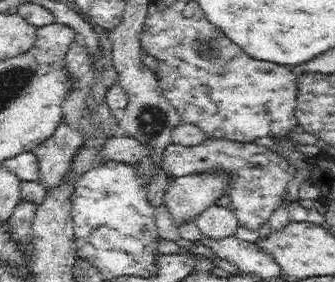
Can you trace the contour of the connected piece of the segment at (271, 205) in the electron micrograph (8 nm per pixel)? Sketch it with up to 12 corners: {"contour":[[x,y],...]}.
{"contour":[[211,137],[171,143],[172,177],[228,173],[239,226],[285,205],[297,168],[272,148]]}

